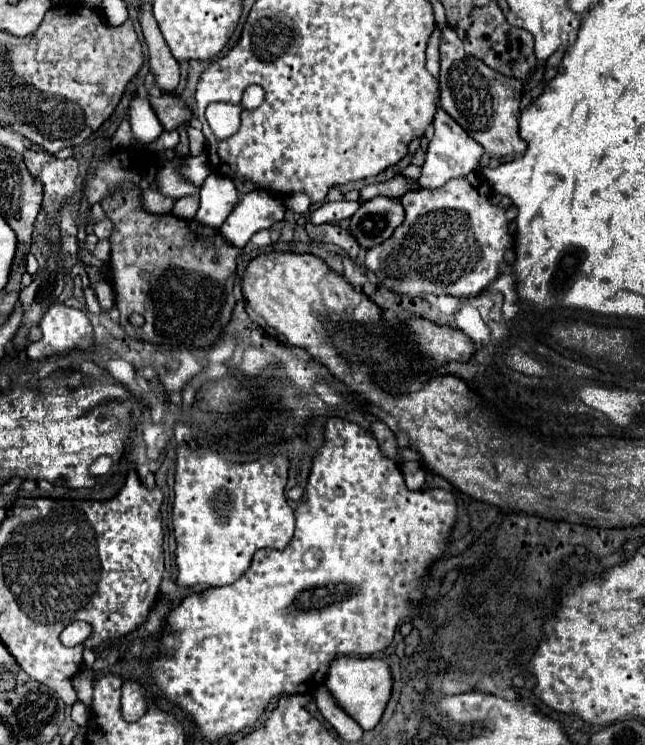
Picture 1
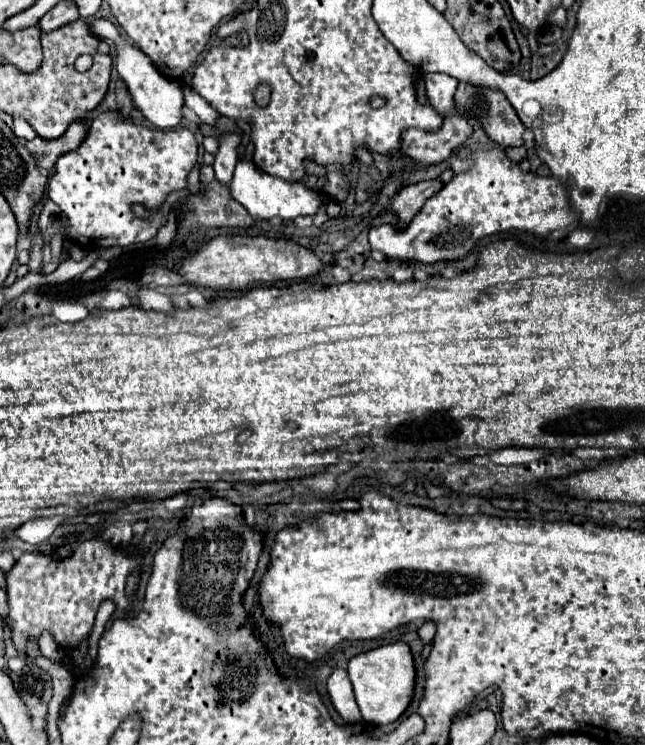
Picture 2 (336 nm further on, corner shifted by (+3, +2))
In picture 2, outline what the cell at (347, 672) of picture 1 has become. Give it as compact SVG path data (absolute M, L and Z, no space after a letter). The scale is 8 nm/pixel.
M392 643L372 649L368 653L360 653L348 661L346 671L354 685L356 703L366 723L388 725L406 711L414 689L414 661L406 643Z

